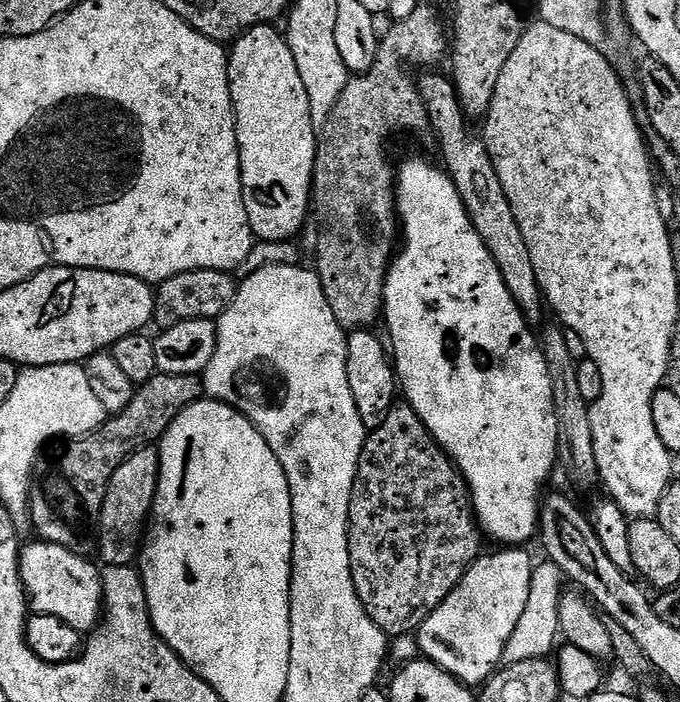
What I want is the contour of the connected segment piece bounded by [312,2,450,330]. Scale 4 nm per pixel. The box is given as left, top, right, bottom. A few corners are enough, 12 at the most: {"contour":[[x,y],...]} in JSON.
{"contour":[[428,5],[383,33],[322,126],[314,271],[345,330],[384,311],[398,252],[388,139],[428,132]]}

